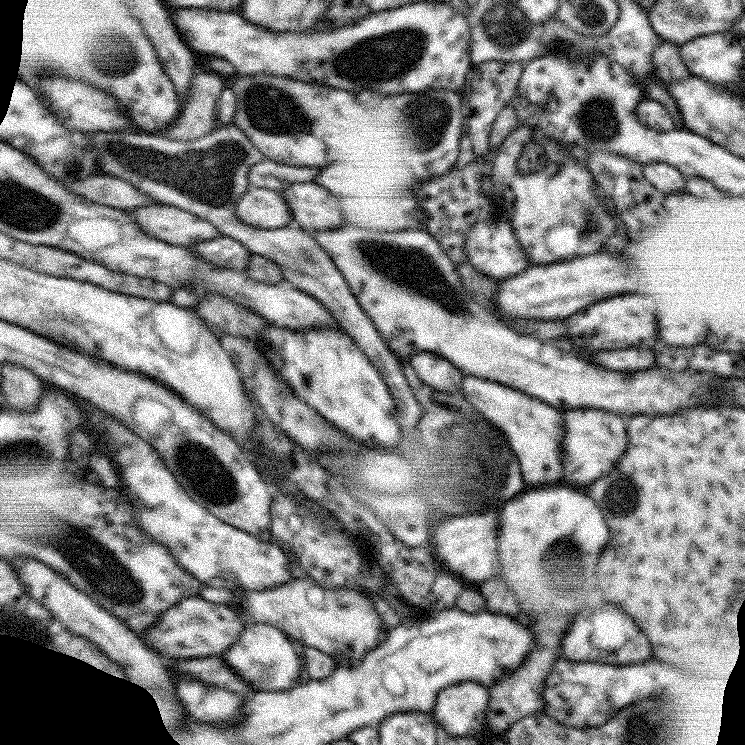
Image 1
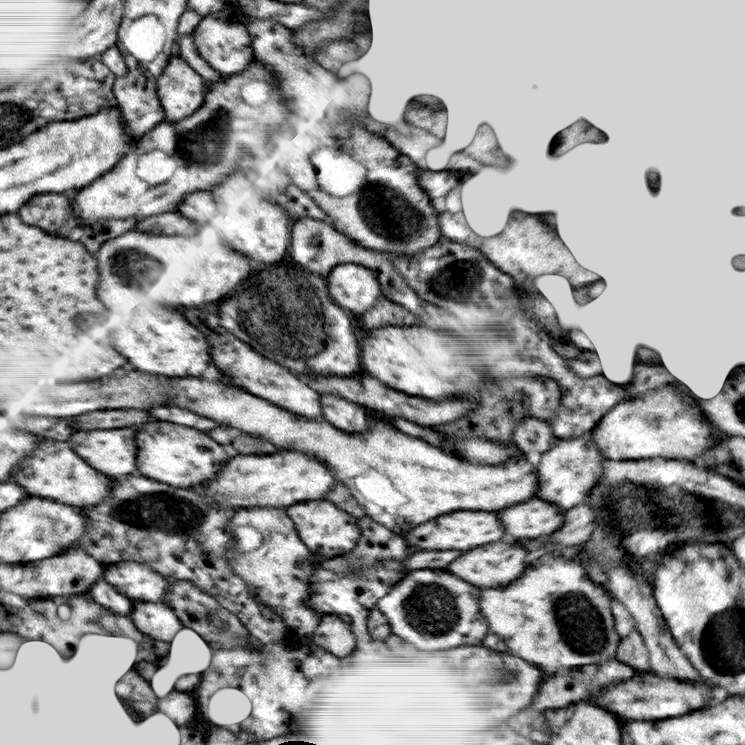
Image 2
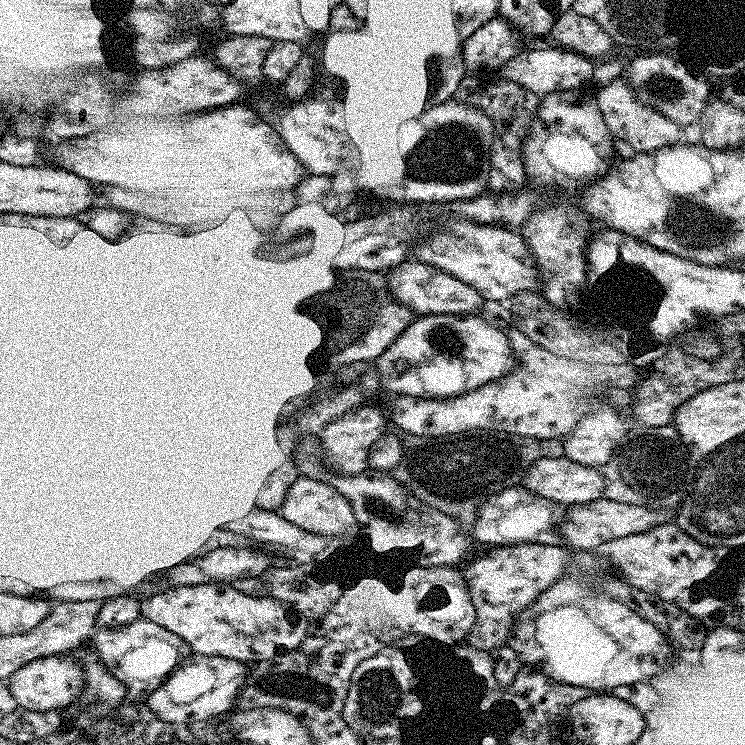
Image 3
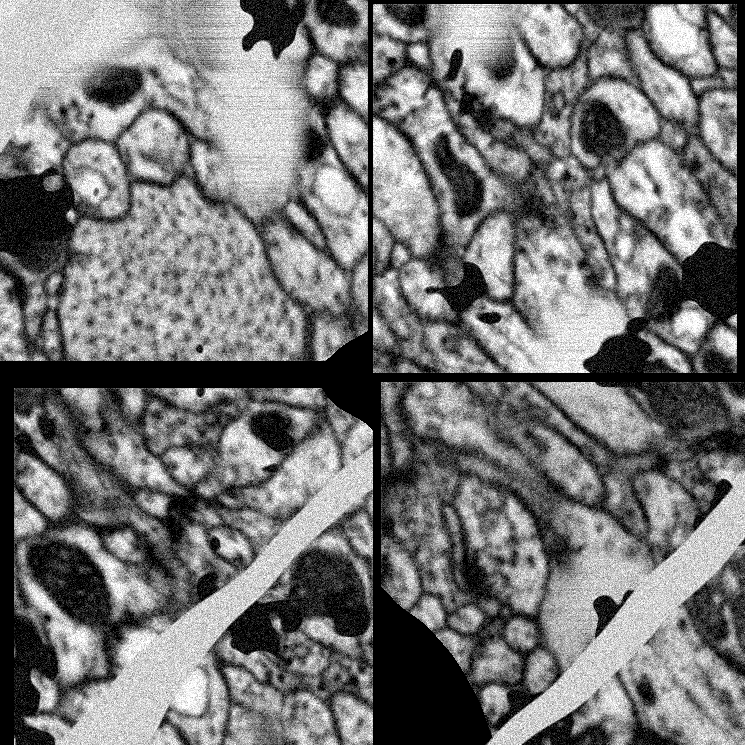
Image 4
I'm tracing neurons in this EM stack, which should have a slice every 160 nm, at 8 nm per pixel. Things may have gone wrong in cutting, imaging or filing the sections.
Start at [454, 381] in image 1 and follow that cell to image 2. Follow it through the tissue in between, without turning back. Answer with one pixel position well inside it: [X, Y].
[344, 416]

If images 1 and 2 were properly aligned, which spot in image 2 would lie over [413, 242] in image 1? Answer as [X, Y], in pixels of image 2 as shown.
[395, 518]

